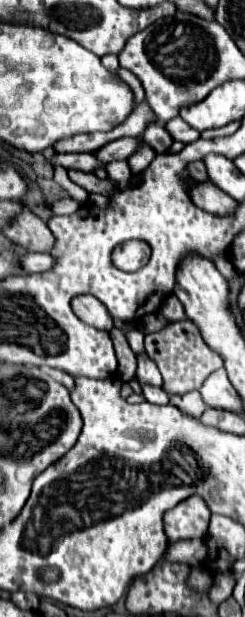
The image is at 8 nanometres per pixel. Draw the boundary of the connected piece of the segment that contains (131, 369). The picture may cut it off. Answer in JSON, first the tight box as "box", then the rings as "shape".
{"box":[111,328,137,382],"shape":[[[113,328],[111,334],[113,334],[113,344],[115,344],[117,360],[119,360],[119,378],[125,380],[125,382],[129,382],[135,376],[135,370],[137,370],[137,356],[129,348],[123,330]]]}

